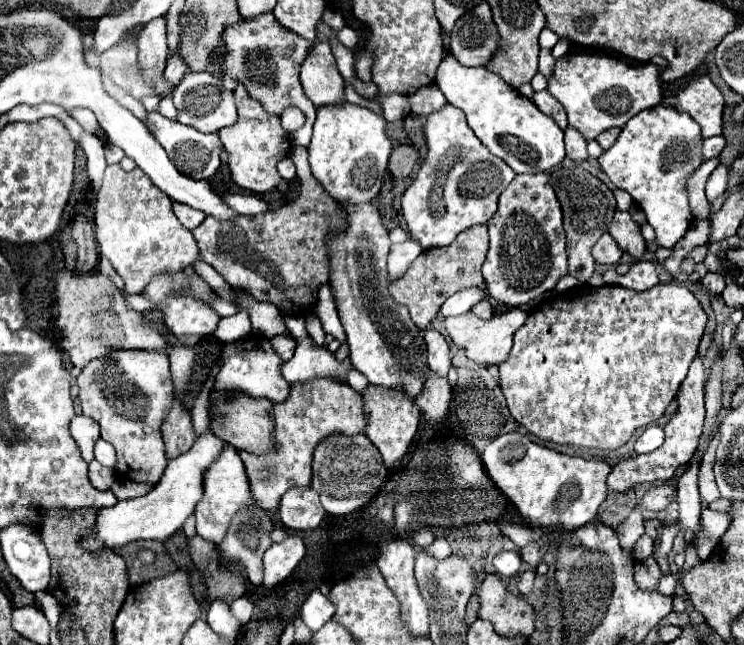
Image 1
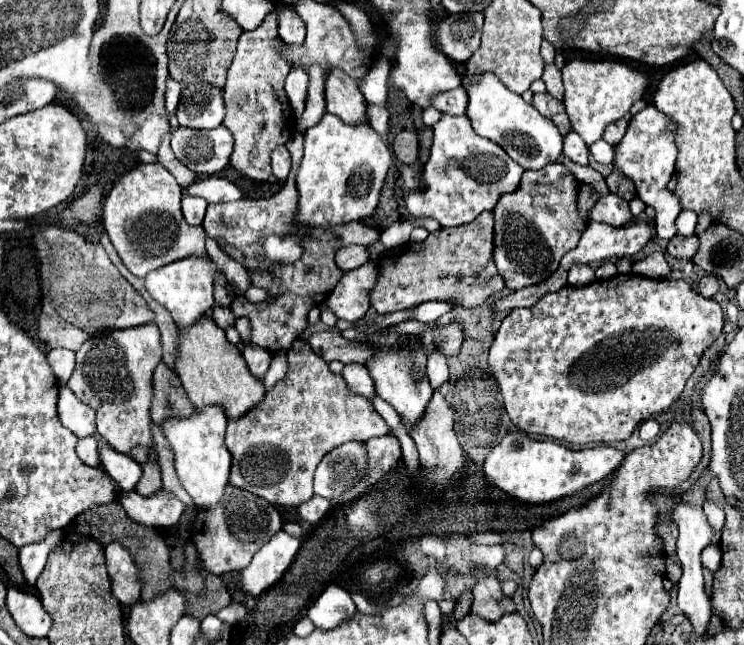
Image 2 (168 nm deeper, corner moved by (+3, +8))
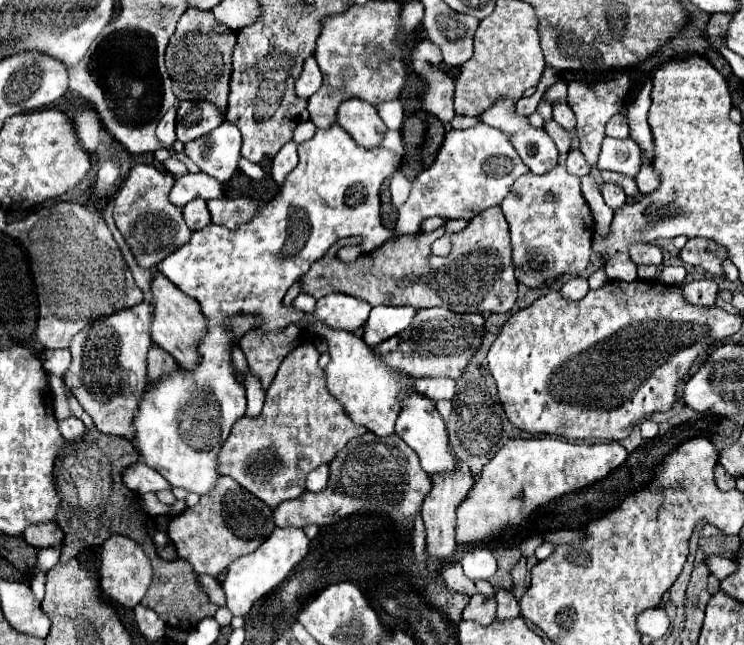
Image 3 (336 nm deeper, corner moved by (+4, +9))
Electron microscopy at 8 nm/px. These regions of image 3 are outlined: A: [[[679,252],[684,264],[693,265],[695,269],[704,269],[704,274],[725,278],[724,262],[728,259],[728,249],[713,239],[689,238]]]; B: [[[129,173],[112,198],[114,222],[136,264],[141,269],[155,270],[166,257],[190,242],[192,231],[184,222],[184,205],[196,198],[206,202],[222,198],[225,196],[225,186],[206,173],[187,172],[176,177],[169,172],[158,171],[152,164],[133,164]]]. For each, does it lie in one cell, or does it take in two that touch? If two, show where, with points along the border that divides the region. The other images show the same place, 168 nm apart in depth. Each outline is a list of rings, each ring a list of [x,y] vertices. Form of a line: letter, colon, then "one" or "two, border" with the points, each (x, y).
A: one
B: two, border (176, 177), (169, 190), (168, 197), (181, 208)

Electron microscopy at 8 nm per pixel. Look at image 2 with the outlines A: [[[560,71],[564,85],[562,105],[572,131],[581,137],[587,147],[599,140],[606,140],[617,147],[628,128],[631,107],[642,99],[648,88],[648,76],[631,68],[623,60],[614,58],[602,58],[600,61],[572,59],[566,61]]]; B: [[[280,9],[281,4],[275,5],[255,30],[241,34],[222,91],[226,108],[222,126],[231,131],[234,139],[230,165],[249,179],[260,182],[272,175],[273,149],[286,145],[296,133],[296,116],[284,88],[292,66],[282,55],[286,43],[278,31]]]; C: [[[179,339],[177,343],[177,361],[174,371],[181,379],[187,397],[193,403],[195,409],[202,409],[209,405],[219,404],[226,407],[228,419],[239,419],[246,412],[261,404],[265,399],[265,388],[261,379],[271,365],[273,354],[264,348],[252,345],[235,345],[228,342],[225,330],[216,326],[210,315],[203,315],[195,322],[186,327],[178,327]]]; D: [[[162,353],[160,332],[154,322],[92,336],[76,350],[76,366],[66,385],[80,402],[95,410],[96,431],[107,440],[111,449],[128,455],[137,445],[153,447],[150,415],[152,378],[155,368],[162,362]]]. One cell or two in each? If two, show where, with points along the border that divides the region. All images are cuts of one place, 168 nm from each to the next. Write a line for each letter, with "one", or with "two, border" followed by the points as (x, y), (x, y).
A: two, border (628, 117), (623, 116), (618, 120), (612, 121), (604, 129), (602, 139)
B: one
C: two, border (241, 346), (240, 350), (247, 368), (260, 379)
D: one

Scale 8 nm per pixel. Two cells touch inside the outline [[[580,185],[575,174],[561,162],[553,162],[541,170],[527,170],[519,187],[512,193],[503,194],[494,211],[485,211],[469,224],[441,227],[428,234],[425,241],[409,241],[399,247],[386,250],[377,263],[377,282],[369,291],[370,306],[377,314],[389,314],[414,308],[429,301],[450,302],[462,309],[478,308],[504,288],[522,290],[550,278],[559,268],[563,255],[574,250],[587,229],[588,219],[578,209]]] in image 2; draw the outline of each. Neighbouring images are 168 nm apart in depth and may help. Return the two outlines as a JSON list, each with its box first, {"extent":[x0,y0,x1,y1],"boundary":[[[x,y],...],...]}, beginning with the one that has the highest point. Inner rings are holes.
[{"extent":[492,162,589,290],"boundary":[[[553,162],[541,170],[527,170],[519,187],[499,198],[494,209],[492,257],[506,288],[522,290],[550,278],[559,268],[563,255],[578,246],[589,224],[578,209],[580,185],[570,168]]]},{"extent":[369,211,505,314],"boundary":[[[485,211],[469,224],[441,227],[425,241],[409,241],[386,250],[377,263],[377,282],[369,291],[370,306],[377,314],[414,308],[429,301],[450,302],[462,309],[478,308],[505,286],[496,270],[494,253],[494,211]]]}]

